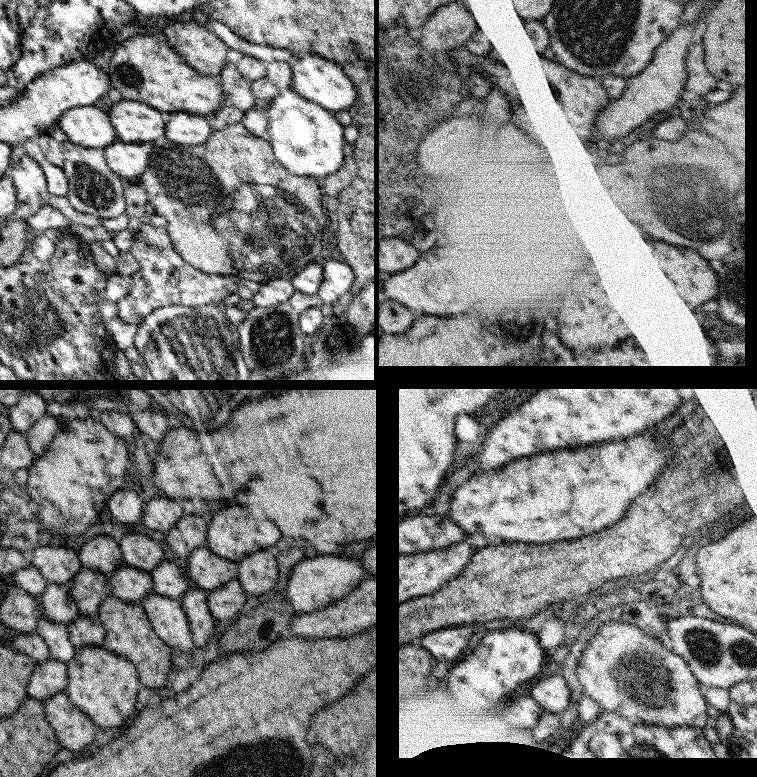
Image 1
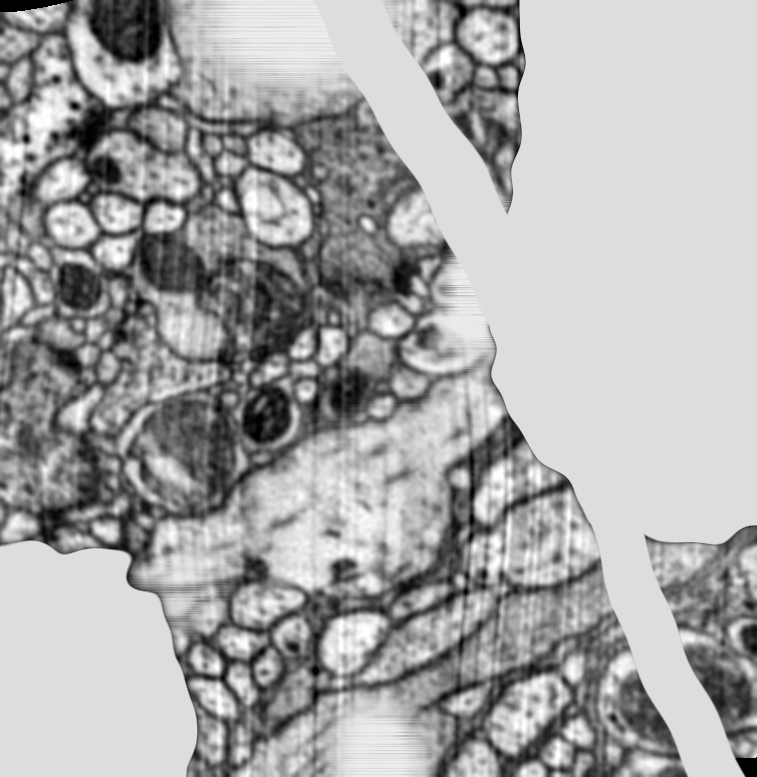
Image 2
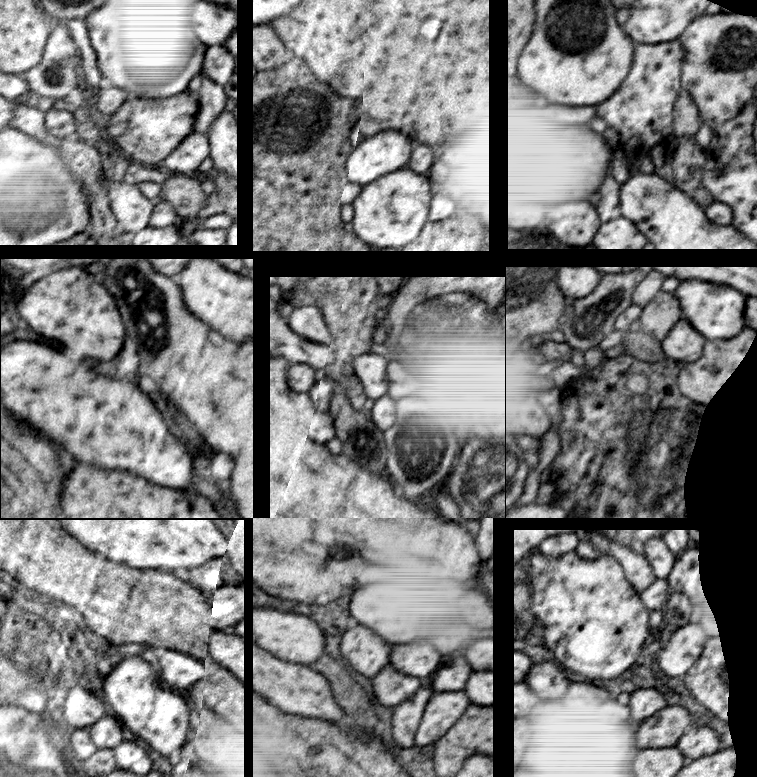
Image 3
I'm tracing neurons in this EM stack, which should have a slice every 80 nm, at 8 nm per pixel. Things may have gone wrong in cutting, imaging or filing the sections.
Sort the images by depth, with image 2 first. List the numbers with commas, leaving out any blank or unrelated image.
2, 1, 3

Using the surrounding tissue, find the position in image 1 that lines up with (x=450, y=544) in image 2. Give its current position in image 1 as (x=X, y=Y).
(x=445, y=487)

